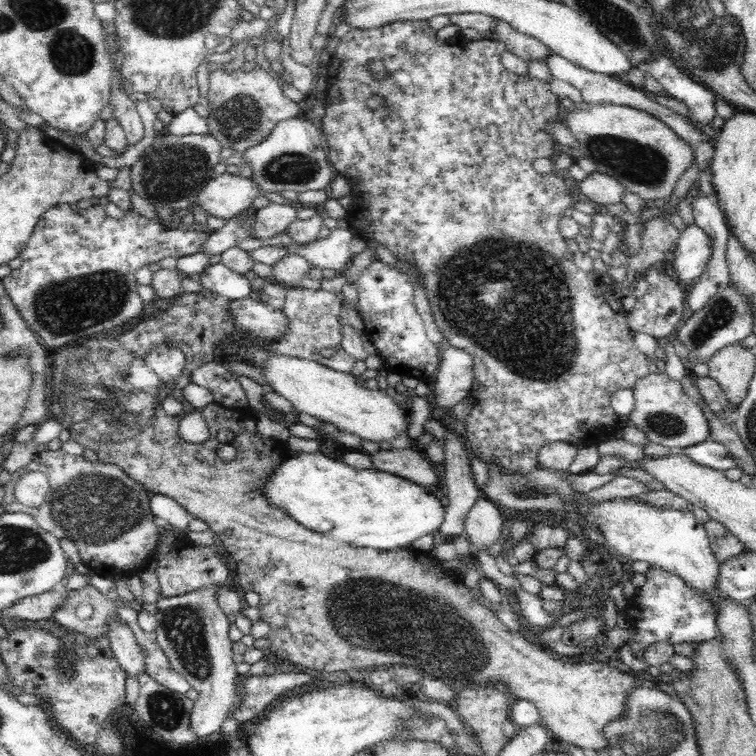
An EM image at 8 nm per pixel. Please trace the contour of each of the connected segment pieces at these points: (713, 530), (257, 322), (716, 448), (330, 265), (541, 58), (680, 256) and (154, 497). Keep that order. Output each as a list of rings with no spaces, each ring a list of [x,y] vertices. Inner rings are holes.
[[[710,519],[704,524],[704,528],[710,539],[712,553],[720,564],[746,550],[739,538],[729,532],[721,522]]]
[[[251,297],[231,302],[235,329],[248,331],[255,338],[278,339],[288,330],[288,319],[274,303],[262,303]]]
[[[711,439],[684,449],[684,455],[690,458],[690,461],[714,470],[722,469],[726,472],[726,470],[734,467],[741,469],[741,466],[728,453],[726,446]]]
[[[338,227],[331,230],[327,237],[298,248],[298,254],[309,262],[311,268],[342,273],[350,265],[350,242],[352,233]]]
[[[494,17],[497,40],[503,42],[507,50],[514,56],[522,58],[524,62],[545,62],[548,60],[548,48],[541,44],[539,40],[522,34],[509,25],[506,21],[501,21]]]
[[[695,222],[681,231],[675,244],[672,266],[682,288],[695,284],[706,268],[712,249],[710,237]]]
[[[149,492],[149,499],[150,510],[158,522],[175,526],[183,532],[189,532],[188,524],[192,518],[181,504],[178,504],[170,496],[154,492]]]

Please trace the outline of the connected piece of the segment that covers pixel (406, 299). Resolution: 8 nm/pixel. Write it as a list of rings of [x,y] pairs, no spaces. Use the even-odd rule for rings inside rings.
[[[376,259],[357,280],[358,307],[365,325],[365,333],[380,351],[388,373],[413,376],[418,380],[432,379],[441,364],[441,351],[428,339],[426,326],[414,304],[412,285],[418,276],[410,268],[394,269]]]

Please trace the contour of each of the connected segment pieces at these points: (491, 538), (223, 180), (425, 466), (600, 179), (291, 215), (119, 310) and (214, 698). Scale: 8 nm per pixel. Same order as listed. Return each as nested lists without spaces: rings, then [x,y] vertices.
[[[482,496],[466,516],[464,535],[472,541],[476,550],[486,550],[498,540],[505,520],[498,506]]]
[[[226,171],[210,178],[197,194],[196,204],[207,216],[216,216],[228,221],[253,206],[260,189],[250,179]]]
[[[415,447],[402,450],[380,449],[379,452],[368,456],[372,459],[373,468],[379,471],[389,472],[427,487],[440,487],[438,475],[432,469],[432,462]]]
[[[597,170],[580,181],[580,190],[584,196],[593,200],[594,204],[616,204],[621,202],[623,194],[627,191],[614,177],[602,174]]]
[[[270,203],[255,214],[255,236],[257,238],[272,238],[284,231],[296,218],[300,206]]]
[[[100,204],[77,210],[70,205],[57,205],[40,217],[26,248],[19,254],[22,264],[1,281],[21,318],[52,352],[73,346],[77,340],[90,339],[95,334],[102,334],[140,316],[148,305],[139,297],[139,284],[134,278],[136,270],[168,256],[179,259],[198,253],[209,236],[208,233],[192,229],[167,229],[135,210],[115,219],[108,216],[105,206]]]
[[[207,587],[174,597],[161,596],[156,602],[158,644],[168,657],[171,669],[182,675],[199,692],[190,714],[190,727],[198,738],[211,739],[219,733],[222,722],[231,715],[236,702],[239,676],[233,659],[233,641],[228,635],[230,622],[216,602],[219,587]]]

